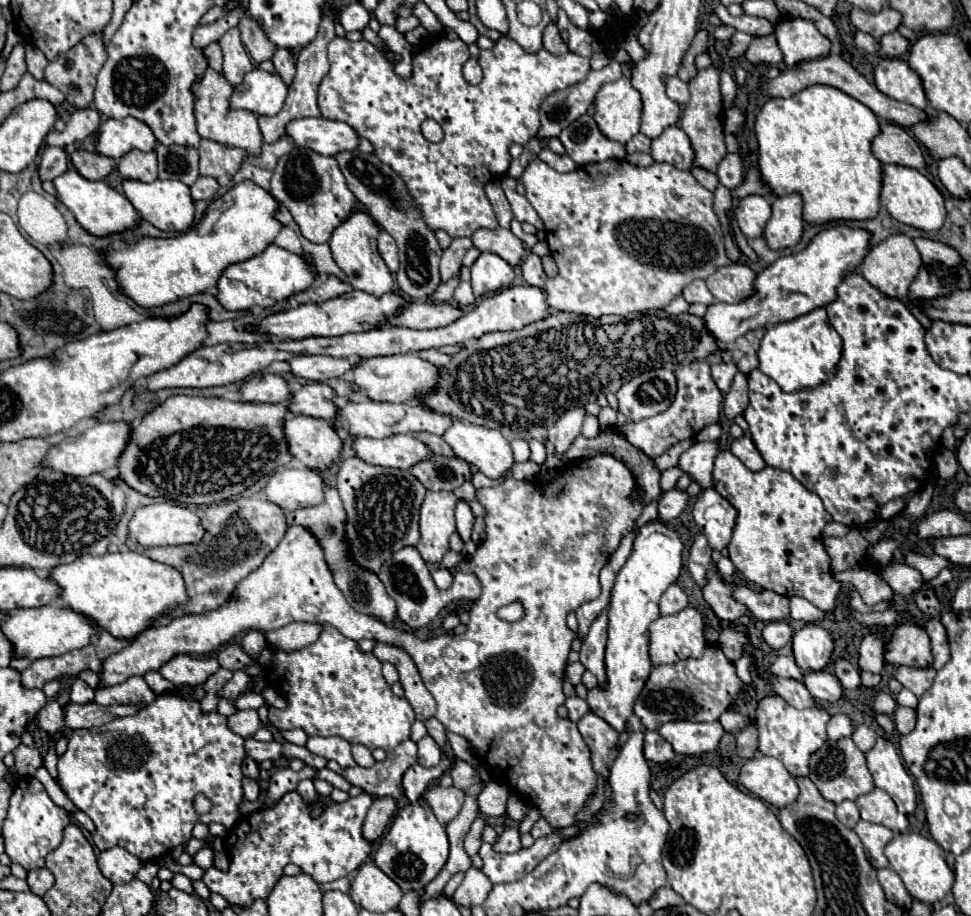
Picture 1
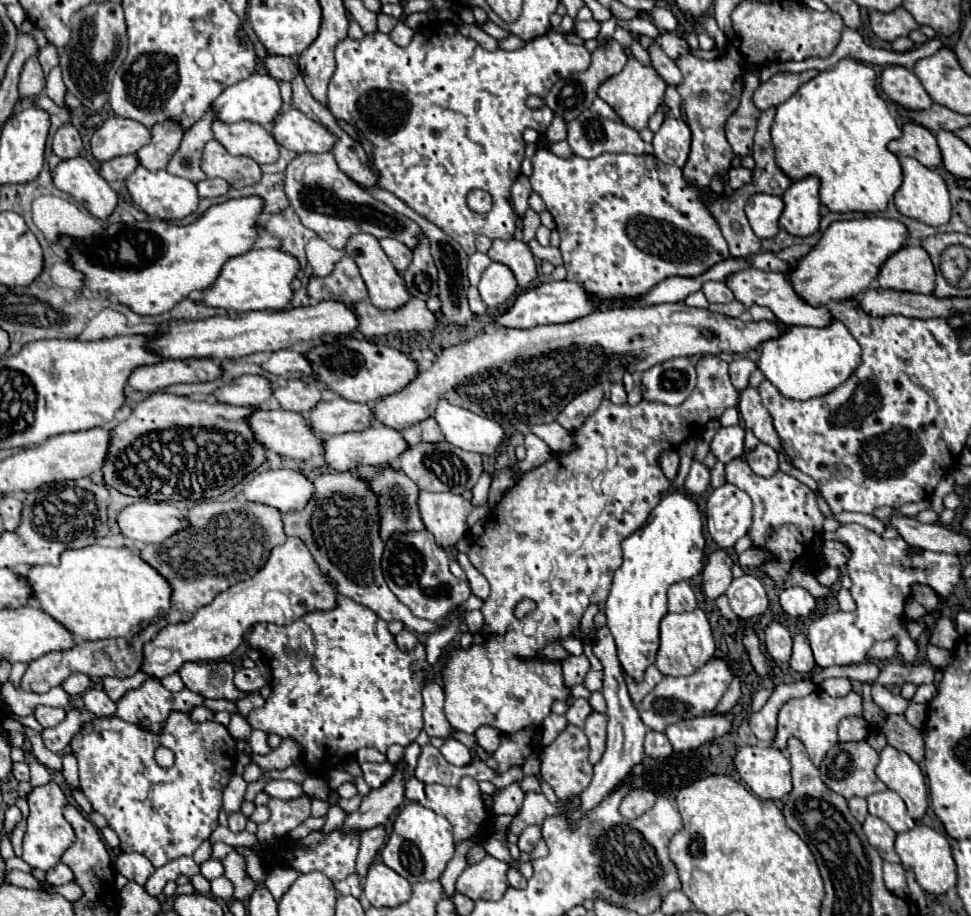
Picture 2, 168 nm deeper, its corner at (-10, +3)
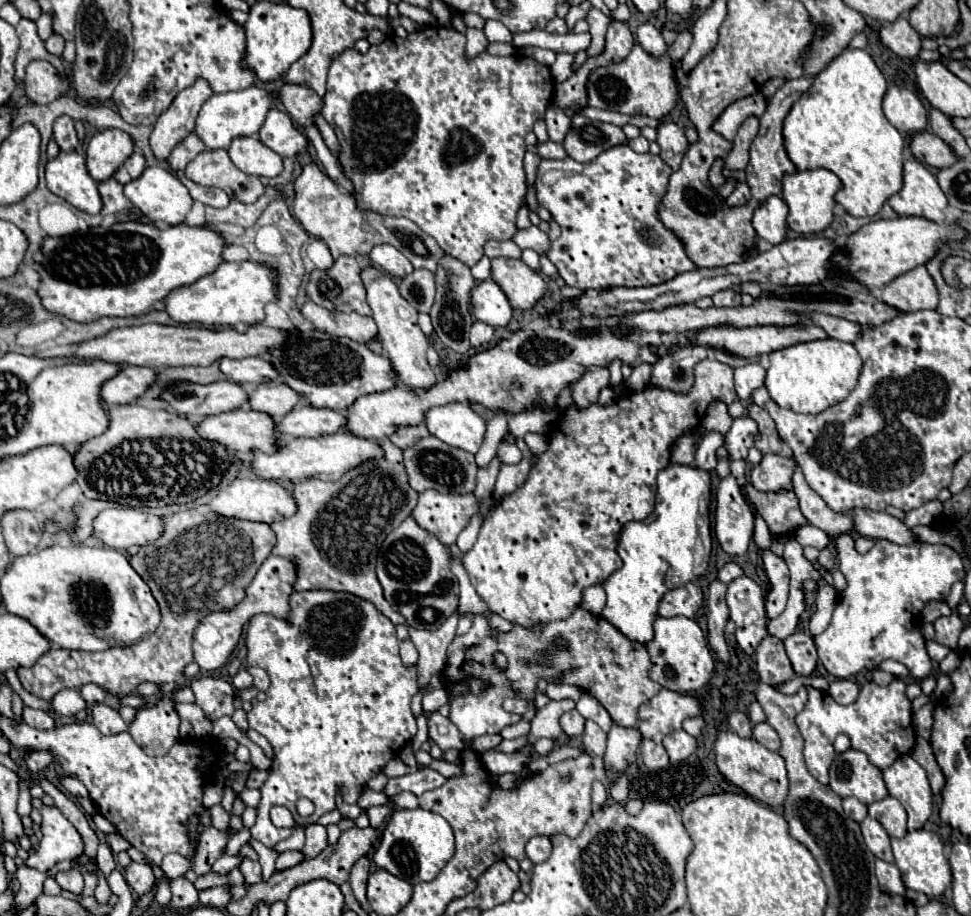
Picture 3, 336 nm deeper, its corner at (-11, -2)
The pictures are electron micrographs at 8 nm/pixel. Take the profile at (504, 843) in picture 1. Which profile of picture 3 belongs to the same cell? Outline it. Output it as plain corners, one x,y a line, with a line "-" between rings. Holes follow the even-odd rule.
533,836
527,846
525,846
525,852
527,852
527,858
537,864
537,862
543,862
547,860
549,852
551,852
551,842
547,836

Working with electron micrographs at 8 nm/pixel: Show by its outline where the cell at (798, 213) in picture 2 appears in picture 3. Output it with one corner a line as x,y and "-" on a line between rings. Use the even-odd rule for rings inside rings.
807,170
807,172
795,172
783,178
783,200
789,206
787,226
795,230
797,234
819,234
823,232
831,220
833,220
833,196
841,188
839,178
829,170

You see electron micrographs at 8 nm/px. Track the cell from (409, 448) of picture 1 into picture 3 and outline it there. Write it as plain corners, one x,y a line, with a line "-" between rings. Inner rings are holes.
339,432
323,438
279,438
277,440
279,450
271,456
263,452
253,452
253,468
257,476
267,478
267,480
291,480
291,482
301,482
309,478
317,480
339,480
345,472
353,470
355,466
361,466
363,462
369,460
381,460
385,456
383,448
375,440
359,438
351,432

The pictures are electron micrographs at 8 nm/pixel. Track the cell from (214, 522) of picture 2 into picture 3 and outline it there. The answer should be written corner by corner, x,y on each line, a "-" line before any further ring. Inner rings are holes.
183,508
183,510
163,518
163,522
165,522
163,536
157,542
141,548
135,556
129,558
135,572
151,586
151,592
155,594
155,600
161,606
163,618
161,618
159,628
153,634
149,634
147,638
143,638
131,646
115,646
115,648
107,648
103,652
81,652
81,650
65,650
65,648
53,646
47,654
43,654
35,662
35,666
17,670
19,680
27,692
49,702
61,688
77,690
77,686
87,684
87,682
93,682
115,696
131,694
135,690
135,686
145,680
161,684
163,694
171,694
177,684
185,682
183,668
185,668
185,664
193,662
191,640
193,640
195,626
211,610
233,608
235,604
239,604
243,600
245,588
251,584
251,580
253,580
255,572
259,570
259,566
263,564
263,560
273,552
277,538
275,538
273,528
265,522
227,518
213,510

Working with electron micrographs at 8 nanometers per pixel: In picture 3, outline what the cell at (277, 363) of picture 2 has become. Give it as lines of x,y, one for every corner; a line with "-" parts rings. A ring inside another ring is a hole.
221,358
219,364
227,380
237,382
237,384
281,380
281,374
275,370
275,366
263,358
243,358
243,360

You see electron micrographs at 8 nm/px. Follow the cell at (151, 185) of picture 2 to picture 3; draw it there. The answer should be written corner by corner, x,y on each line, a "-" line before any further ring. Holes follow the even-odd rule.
147,166
137,180
125,184
125,194
133,202
133,206
139,208
151,222
181,224
193,206
193,198
189,196
189,190
179,182
175,174
163,170
161,166

